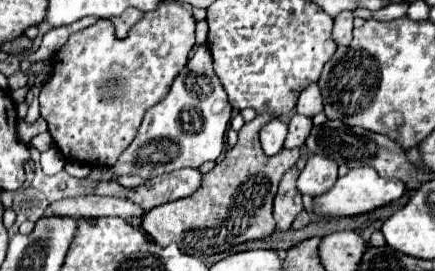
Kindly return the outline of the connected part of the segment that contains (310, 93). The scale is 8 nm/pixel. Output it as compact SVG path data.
M310 84L308 88L304 88L300 92L300 98L298 98L298 104L296 104L296 112L300 112L302 116L316 116L318 112L322 112L322 96L320 96L320 90L318 90L318 84Z

